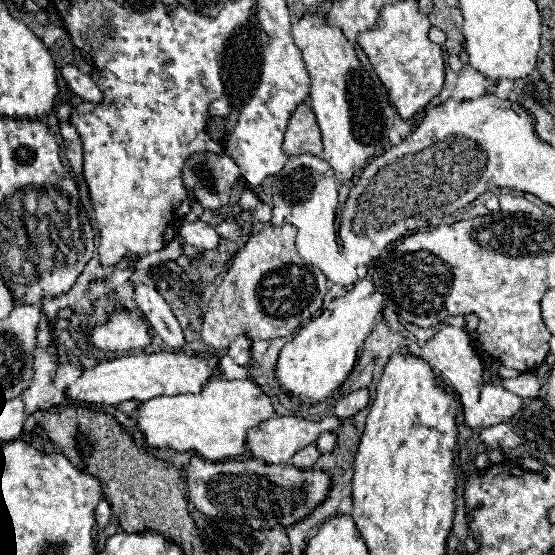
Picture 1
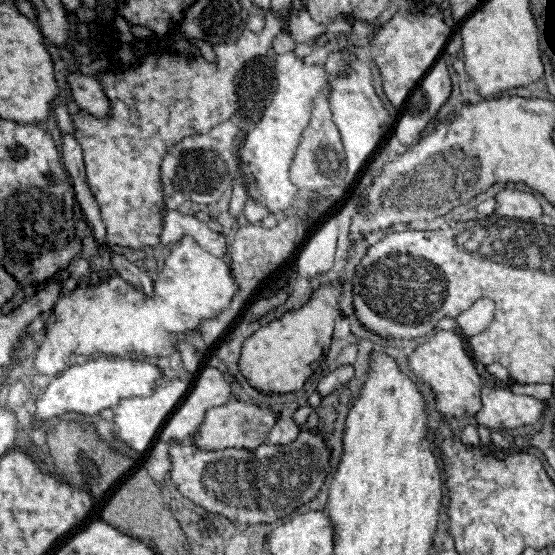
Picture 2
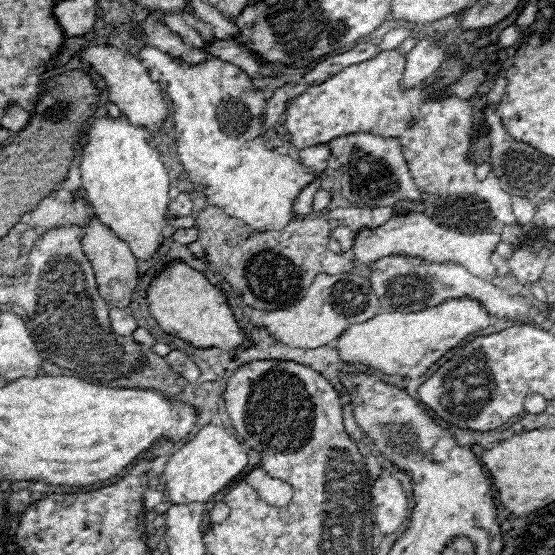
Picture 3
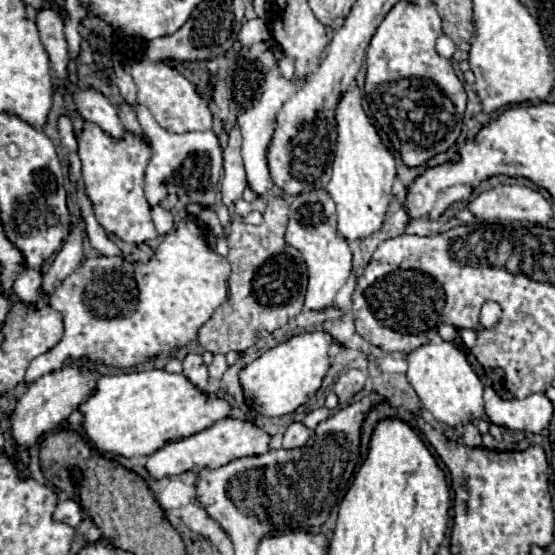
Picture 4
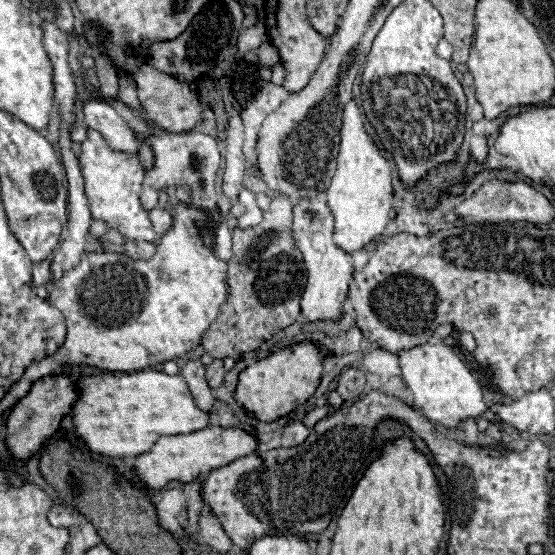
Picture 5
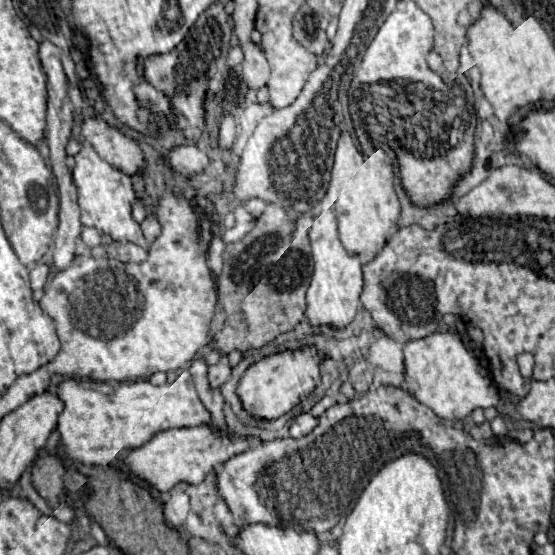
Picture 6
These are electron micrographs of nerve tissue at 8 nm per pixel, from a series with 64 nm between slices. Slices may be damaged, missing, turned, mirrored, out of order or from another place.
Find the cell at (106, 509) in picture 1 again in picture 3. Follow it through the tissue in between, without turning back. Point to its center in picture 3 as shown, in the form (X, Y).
(15, 119)

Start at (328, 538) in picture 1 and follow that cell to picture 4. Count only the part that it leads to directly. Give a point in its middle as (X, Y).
(298, 553)

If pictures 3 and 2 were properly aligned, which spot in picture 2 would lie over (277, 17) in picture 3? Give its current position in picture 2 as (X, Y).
(26, 238)

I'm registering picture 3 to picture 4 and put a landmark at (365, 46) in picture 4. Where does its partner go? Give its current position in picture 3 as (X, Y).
(520, 324)

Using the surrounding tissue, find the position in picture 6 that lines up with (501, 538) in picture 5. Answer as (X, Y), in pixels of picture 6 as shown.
(509, 530)

